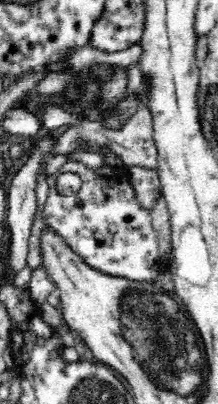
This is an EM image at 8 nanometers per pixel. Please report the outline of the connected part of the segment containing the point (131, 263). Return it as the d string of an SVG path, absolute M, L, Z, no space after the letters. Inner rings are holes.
M67 162L57 173L47 176L49 192L42 211L45 227L49 227L57 237L65 242L67 247L79 255L86 265L107 276L122 277L130 281L157 281L160 271L157 270L158 239L152 227L150 211L142 206L136 197L136 190L130 184L129 169L122 166L104 165L98 169L90 169L88 165L77 162ZM63 173L75 173L82 180L80 190L74 195L62 195L56 187L56 179Z

